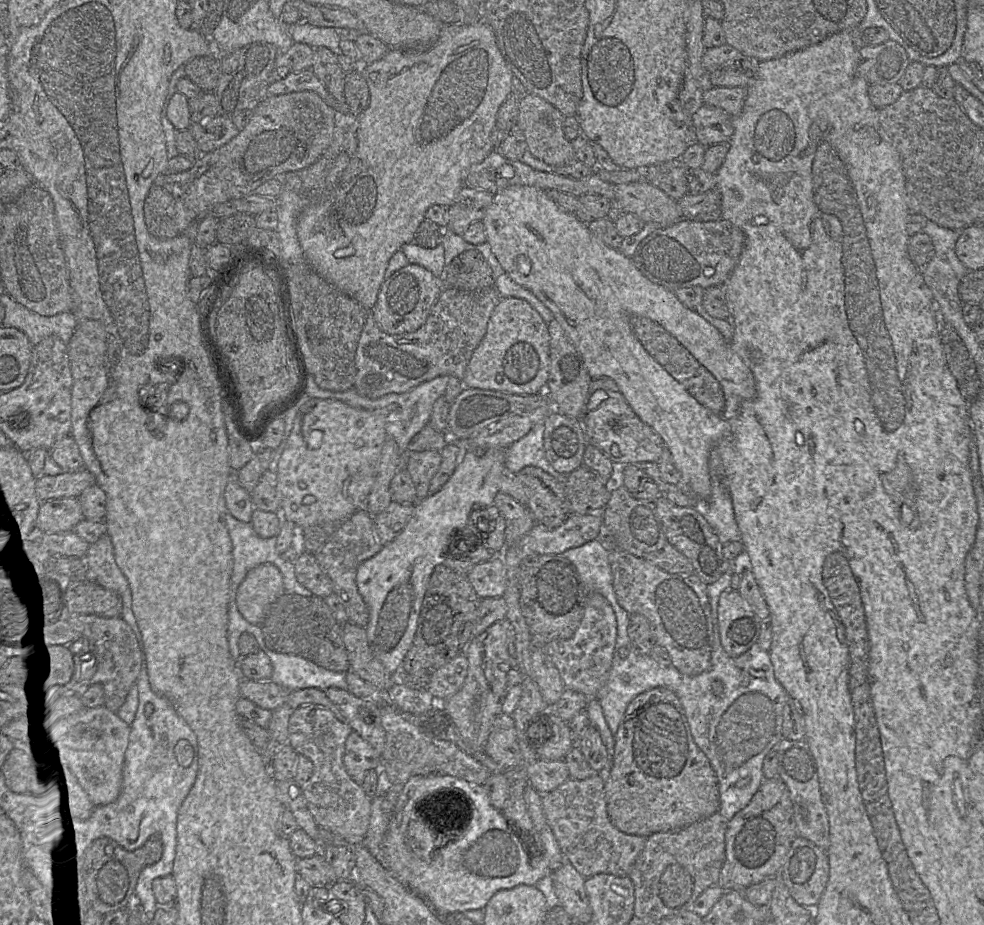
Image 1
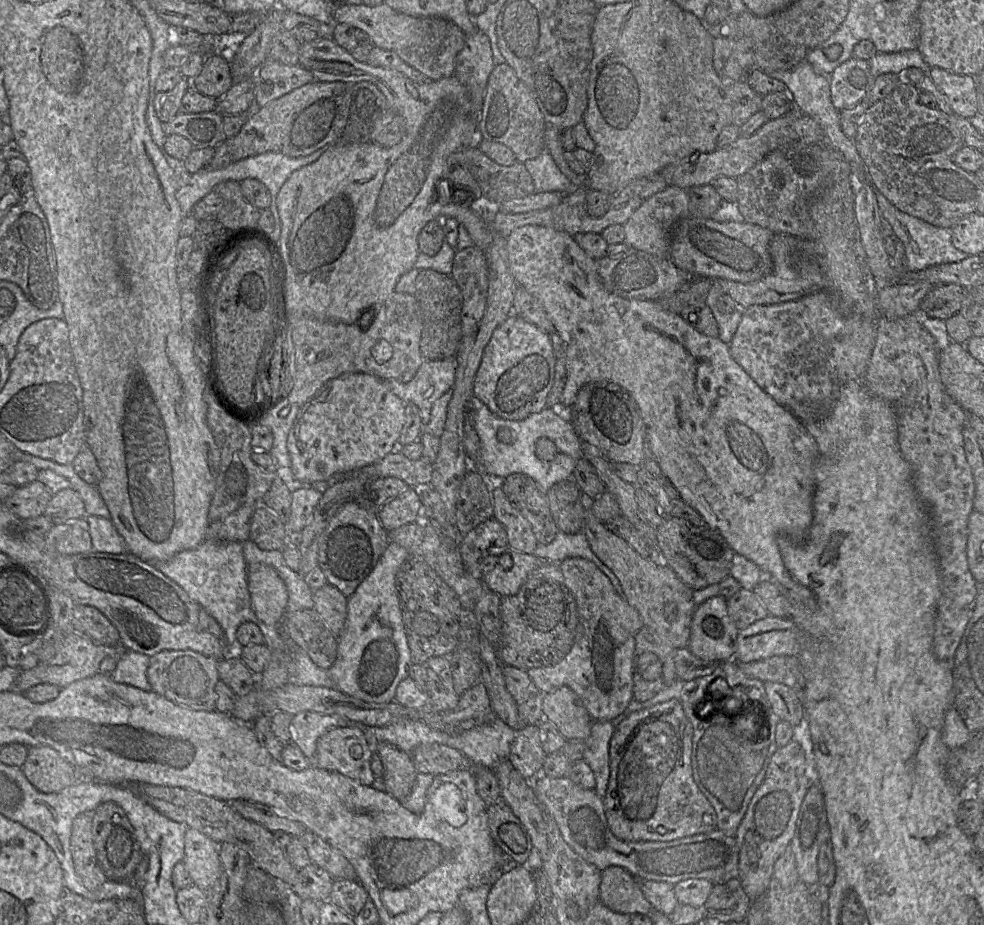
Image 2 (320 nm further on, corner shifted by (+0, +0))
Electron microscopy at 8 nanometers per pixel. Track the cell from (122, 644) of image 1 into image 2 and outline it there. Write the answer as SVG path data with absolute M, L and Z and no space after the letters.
M73 630L66 635L60 650L53 658L46 662L39 662L36 667L30 670L21 670L10 691L25 694L29 689L39 684L53 684L63 689L73 682L95 675L106 657L119 659L126 650L121 643L115 646L102 645Z

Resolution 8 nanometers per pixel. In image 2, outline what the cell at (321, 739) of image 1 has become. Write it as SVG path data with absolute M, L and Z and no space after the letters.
M303 711L292 716L291 725L295 733L295 743L314 765L318 739L329 730L347 726L350 723L339 715L322 714L316 711Z

